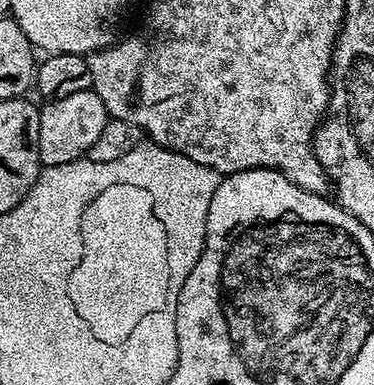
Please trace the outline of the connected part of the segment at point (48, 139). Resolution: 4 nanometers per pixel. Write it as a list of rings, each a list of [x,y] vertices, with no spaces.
[[[93,89],[43,102],[40,107],[40,133],[37,142],[38,159],[41,161],[42,166],[64,165],[83,158],[92,149],[96,137],[100,137],[100,133],[104,133],[107,118],[104,101],[100,101],[100,97]]]

